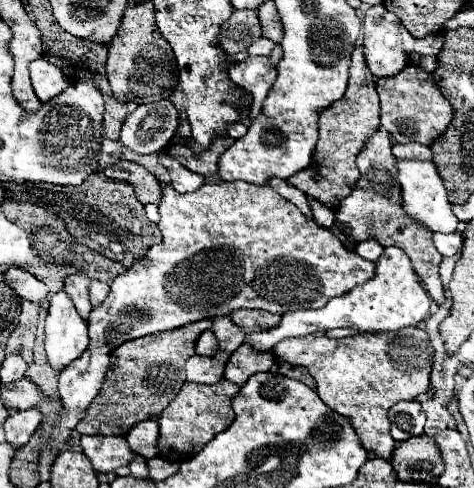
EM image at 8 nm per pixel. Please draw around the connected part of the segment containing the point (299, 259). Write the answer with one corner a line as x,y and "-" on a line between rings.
221,181
217,185
203,185
193,193
177,193
171,187
163,187
161,223
163,233
161,245
153,245
147,255
133,263
123,275
111,283
111,291
105,301
91,311
89,317
89,347
87,351
59,373
57,397
61,401
59,419
49,437
49,451
59,455
77,427
85,417
87,407
99,393
105,373
109,369
109,353
129,339
143,335
171,331
181,325
213,319
217,315
229,315
235,309
265,309
271,313
287,313
297,309
319,309
325,307
331,297
339,297
373,277
375,263
349,253
341,239
319,225
313,219
305,219
301,211
269,185
251,185
245,181

